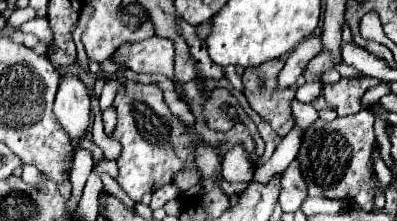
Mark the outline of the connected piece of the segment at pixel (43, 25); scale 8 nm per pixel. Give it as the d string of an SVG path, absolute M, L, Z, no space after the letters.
M46 17L33 18L33 20L29 20L27 24L19 26L16 32L19 32L19 34L29 34L29 32L33 32L33 34L47 46L47 50L51 50L53 34L51 34L51 28L49 28L49 22Z

